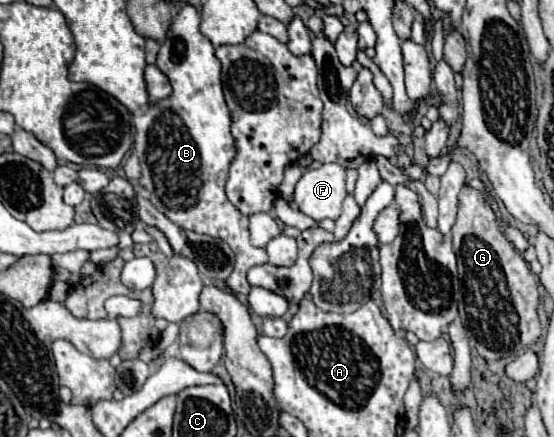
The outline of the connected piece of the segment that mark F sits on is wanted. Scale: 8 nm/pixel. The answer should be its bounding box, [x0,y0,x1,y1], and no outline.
[293,164,347,220]

